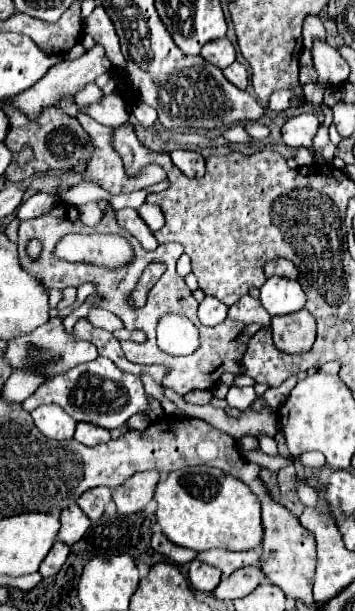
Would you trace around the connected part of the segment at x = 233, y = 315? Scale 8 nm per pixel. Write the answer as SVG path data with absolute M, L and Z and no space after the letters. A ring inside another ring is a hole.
M250 295L240 297L230 309L228 309L228 319L240 321L244 325L250 323L260 323L260 325L270 325L270 315L268 311L262 307L262 303Z

